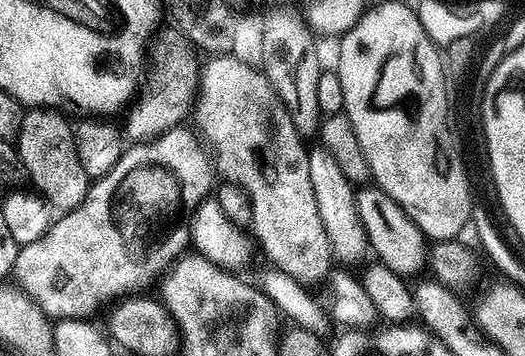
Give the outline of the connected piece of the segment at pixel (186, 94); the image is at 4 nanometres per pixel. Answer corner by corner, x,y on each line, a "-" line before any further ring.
169,28
161,34
154,39
150,47
145,83
138,91
137,101
130,107
132,110
127,116
125,134
135,142
150,142
166,130
182,127
186,123
183,121
192,117
199,93
200,51
176,28

